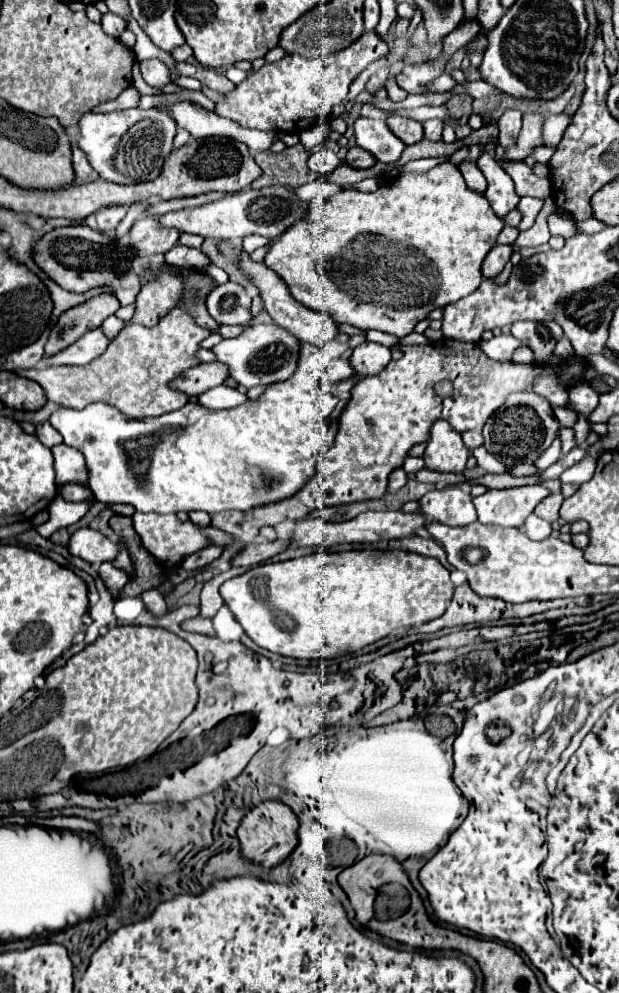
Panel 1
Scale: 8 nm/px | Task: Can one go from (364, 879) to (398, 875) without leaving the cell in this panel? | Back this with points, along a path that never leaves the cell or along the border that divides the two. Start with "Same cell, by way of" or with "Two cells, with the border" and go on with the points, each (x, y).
Same cell, by way of (381, 880)

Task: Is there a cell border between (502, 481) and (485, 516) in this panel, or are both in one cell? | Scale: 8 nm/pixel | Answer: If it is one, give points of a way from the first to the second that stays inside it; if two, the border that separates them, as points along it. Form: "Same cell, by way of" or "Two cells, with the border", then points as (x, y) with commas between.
Two cells, with the border (488, 490), (537, 484)

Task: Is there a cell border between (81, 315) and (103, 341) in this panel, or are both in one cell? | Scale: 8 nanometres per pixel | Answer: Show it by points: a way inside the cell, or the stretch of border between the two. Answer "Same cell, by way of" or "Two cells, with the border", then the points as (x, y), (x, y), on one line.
Two cells, with the border (44, 359), (58, 355), (69, 345), (73, 345), (75, 341), (78, 341), (85, 333), (100, 328)

